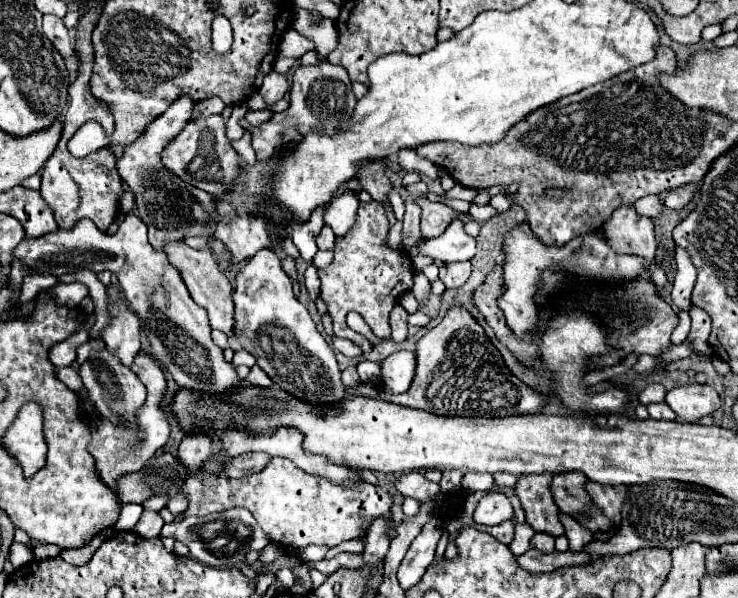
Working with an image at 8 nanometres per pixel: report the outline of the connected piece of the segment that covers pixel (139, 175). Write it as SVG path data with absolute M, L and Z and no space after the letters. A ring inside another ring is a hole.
M180 95L160 117L156 117L146 133L136 139L132 145L128 145L126 153L118 159L118 173L122 181L134 191L138 215L148 225L148 237L154 249L162 249L164 243L170 241L184 241L186 237L212 237L214 227L210 223L216 219L218 209L214 197L210 197L206 191L200 191L176 175L170 175L170 171L160 163L160 153L166 147L168 141L174 139L186 125L186 121L192 115L196 101L190 99L190 95Z

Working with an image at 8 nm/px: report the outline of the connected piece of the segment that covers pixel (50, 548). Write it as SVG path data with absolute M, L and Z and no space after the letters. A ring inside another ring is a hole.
M38 543L36 547L34 547L34 557L36 559L50 559L50 557L56 557L56 555L60 555L60 547L58 545L44 545L44 543Z

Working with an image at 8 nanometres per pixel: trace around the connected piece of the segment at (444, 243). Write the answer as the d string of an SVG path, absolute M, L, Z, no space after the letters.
M454 219L452 225L446 227L446 231L436 239L420 239L414 247L404 247L408 257L428 255L436 261L454 263L454 261L468 261L476 253L474 237L470 237L460 219Z

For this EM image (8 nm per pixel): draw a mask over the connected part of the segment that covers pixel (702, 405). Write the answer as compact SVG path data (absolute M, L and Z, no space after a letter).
M698 383L670 389L664 401L682 421L690 423L698 423L702 417L712 415L722 405L722 399L716 389Z

